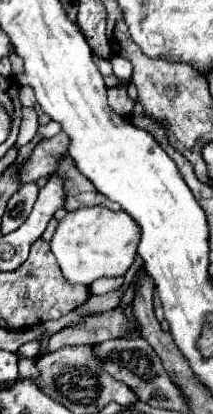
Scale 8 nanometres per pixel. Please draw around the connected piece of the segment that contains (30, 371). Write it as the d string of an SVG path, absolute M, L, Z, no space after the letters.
M18 352L17 355L19 357L19 365L18 365L19 377L22 379L31 378L33 380L36 380L38 378L39 372L35 367L35 360L22 358L18 354Z

